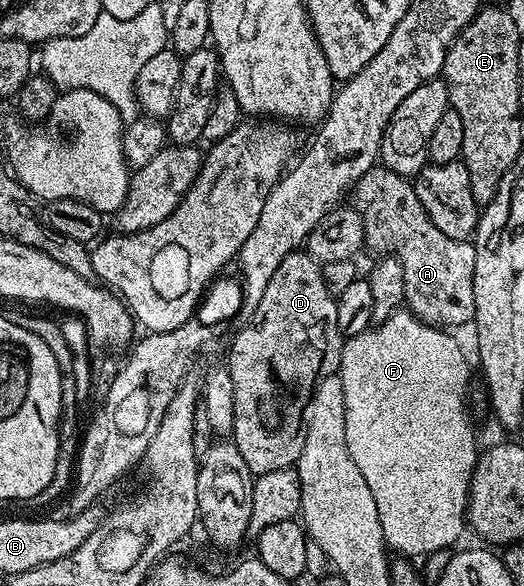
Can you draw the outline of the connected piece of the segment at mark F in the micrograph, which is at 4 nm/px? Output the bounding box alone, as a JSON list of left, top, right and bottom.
[337,311,475,559]

